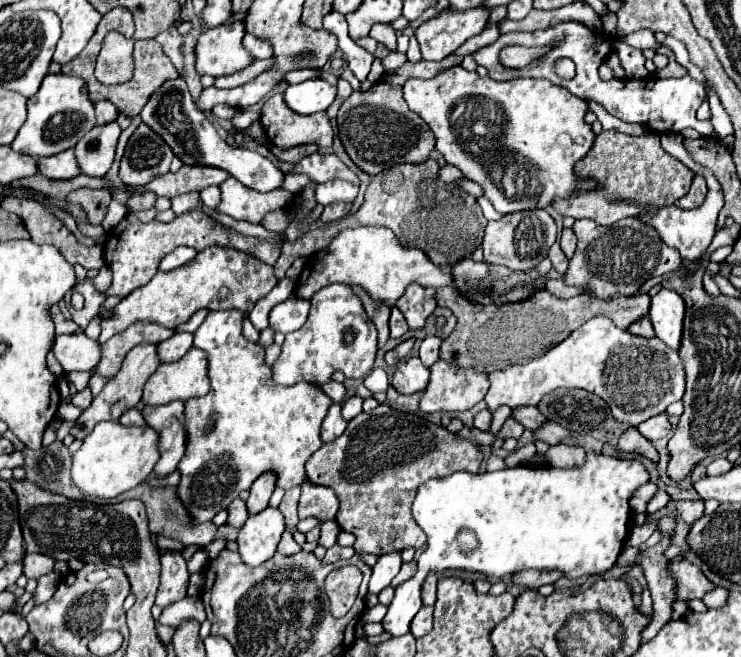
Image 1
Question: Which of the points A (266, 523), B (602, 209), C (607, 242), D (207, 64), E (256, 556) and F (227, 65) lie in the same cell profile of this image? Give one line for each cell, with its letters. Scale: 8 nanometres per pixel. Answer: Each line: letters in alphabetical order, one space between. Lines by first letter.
A E
B
C
D F

